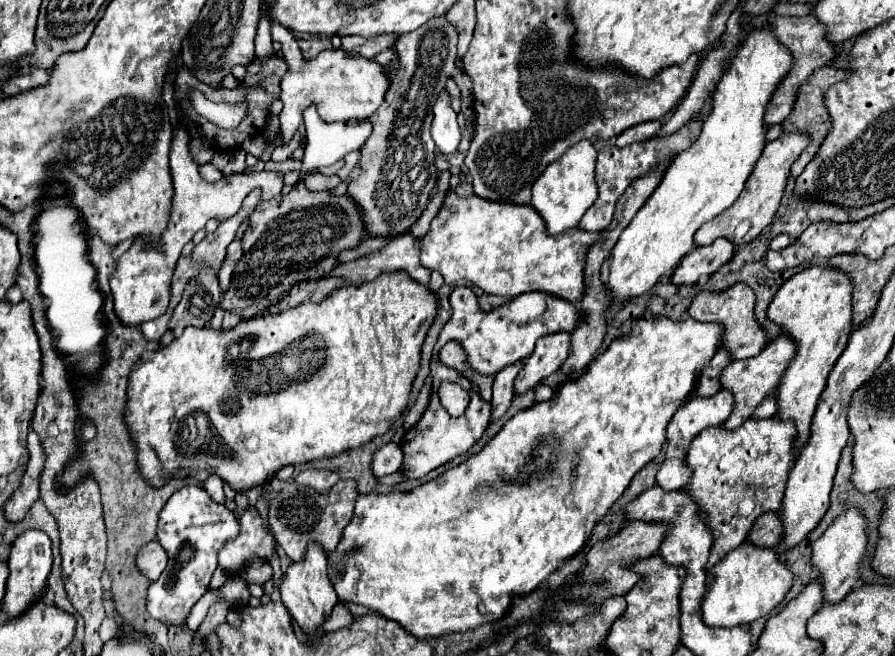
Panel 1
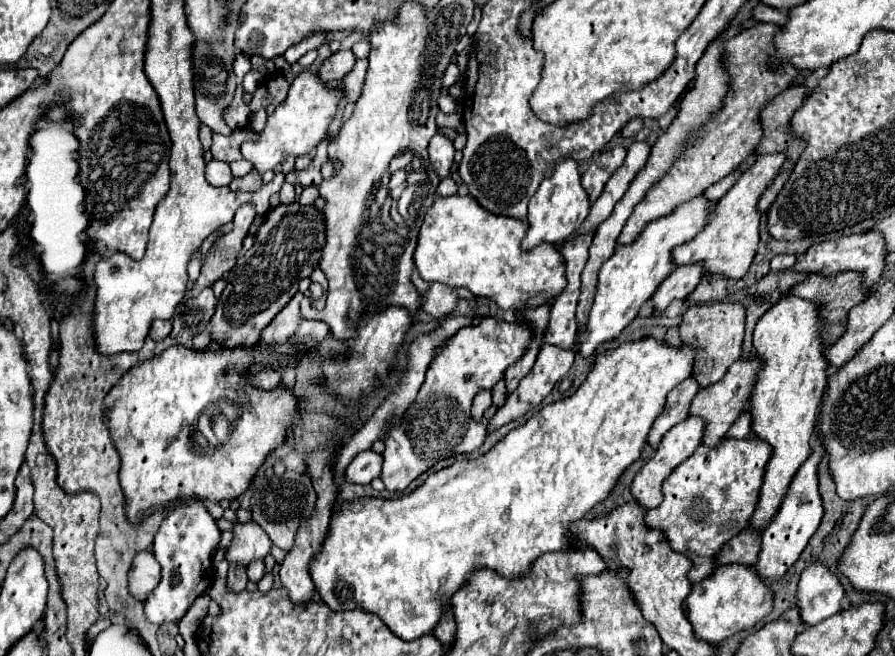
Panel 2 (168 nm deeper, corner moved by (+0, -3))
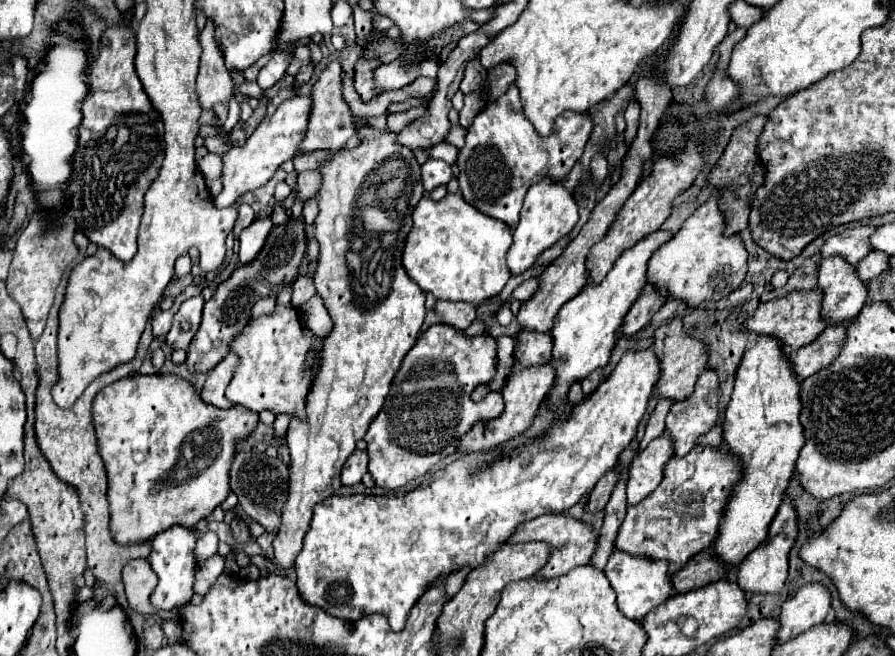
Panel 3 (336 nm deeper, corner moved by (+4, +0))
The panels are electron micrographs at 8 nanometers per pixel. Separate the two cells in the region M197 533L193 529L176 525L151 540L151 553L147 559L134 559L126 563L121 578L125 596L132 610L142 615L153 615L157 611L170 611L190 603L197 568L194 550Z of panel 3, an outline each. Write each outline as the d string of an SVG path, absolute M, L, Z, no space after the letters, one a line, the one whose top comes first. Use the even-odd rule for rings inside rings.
M176 525L151 540L151 553L148 562L159 578L158 585L152 592L150 600L155 611L170 611L173 608L182 608L190 603L195 584L195 570L197 568L194 550L197 542L197 533L193 529Z
M148 559L130 560L123 568L121 578L130 608L145 616L156 614L150 597L158 585L159 578L150 567Z

